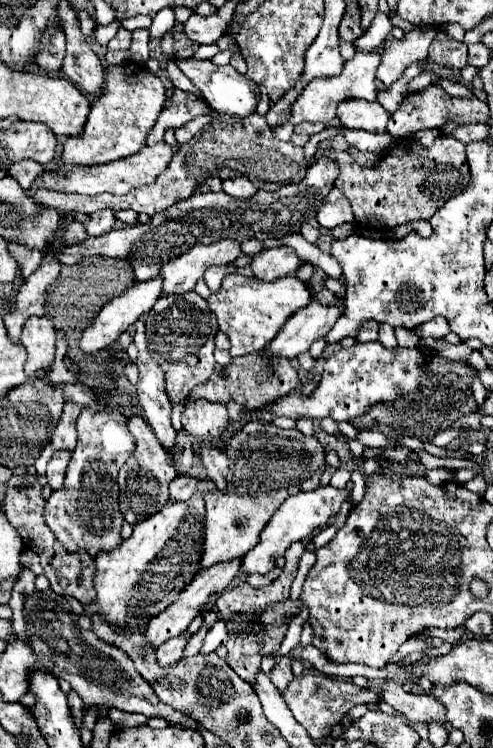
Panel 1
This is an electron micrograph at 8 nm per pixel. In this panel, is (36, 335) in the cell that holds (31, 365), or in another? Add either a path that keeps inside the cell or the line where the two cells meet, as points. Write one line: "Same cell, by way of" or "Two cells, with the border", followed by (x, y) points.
Same cell, by way of (35, 350)

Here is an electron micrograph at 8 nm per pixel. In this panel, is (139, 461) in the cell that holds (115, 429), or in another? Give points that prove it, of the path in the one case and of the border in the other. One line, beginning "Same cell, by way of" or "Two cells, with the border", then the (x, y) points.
Two cells, with the border (125, 521), (119, 505), (118, 476), (120, 468), (122, 468), (135, 450), (135, 440), (127, 425), (128, 419)

